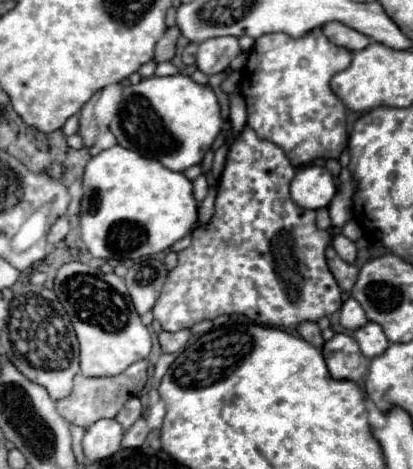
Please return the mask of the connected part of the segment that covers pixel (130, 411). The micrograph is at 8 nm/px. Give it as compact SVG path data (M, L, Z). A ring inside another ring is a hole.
M130 397L124 405L124 409L116 415L116 421L124 427L124 429L130 429L132 423L142 415L142 403L138 397Z

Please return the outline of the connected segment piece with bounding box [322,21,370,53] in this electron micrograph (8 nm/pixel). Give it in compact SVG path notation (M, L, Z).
M336 21L326 23L326 25L322 27L322 31L324 31L324 35L326 35L334 45L340 45L340 47L352 51L352 53L354 53L354 51L360 51L360 49L364 49L364 47L370 45L370 37L366 37L366 35L362 35L362 33L346 27L346 25L342 25L342 23L336 23Z

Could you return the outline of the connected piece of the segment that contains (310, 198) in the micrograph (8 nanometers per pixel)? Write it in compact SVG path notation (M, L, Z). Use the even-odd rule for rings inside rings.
M312 165L296 173L290 195L302 209L324 209L336 193L336 183L324 165Z

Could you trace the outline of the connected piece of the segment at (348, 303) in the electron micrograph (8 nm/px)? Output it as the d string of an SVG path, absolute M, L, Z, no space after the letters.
M350 297L350 299L344 301L344 305L340 309L340 323L342 323L344 329L352 329L352 331L368 323L364 309L360 307L360 303L356 299Z

